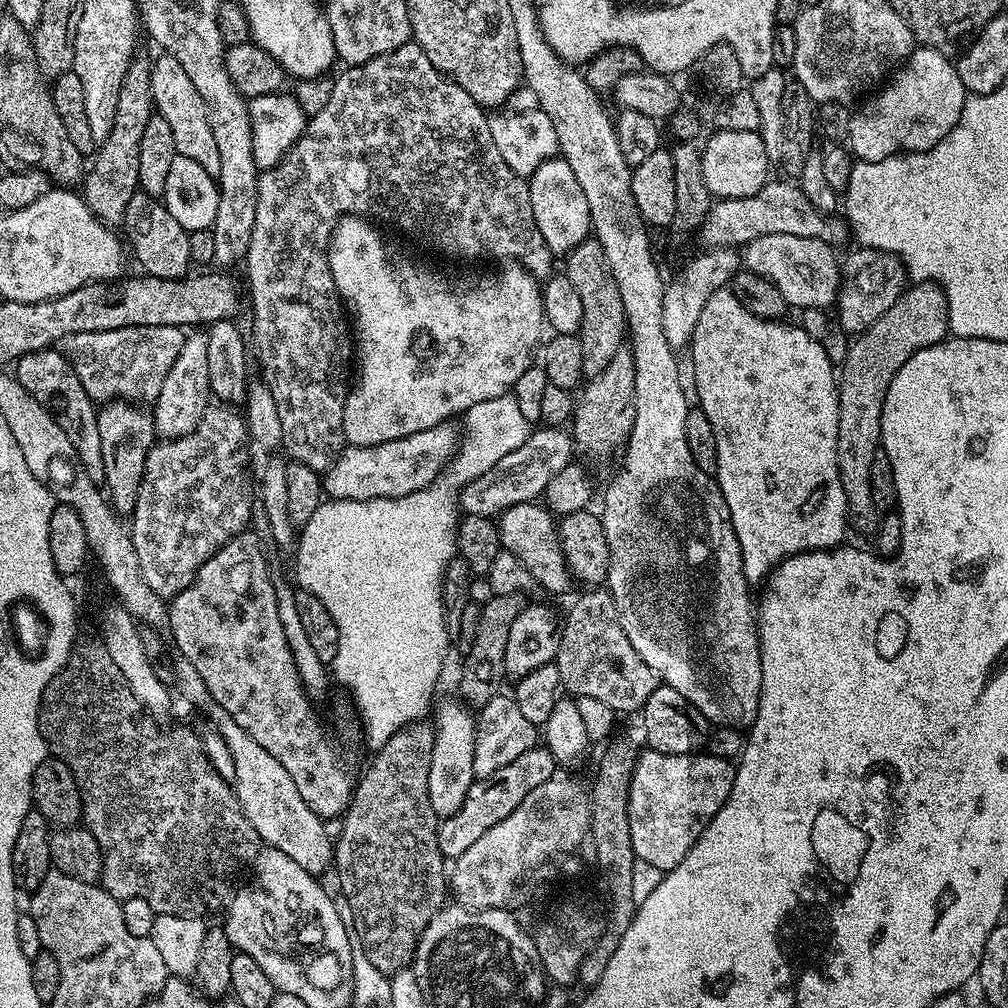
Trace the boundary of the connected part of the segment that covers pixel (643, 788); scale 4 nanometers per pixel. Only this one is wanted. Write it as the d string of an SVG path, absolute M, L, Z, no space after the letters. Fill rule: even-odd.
M701 750L690 754L639 753L629 784L630 839L634 854L658 870L670 872L698 842L702 830L722 810L734 786L736 770L732 760L724 760Z

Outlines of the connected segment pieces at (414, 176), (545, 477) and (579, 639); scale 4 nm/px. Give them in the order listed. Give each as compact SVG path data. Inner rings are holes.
M415 42L403 44L398 46L398 50L390 50L378 58L370 58L370 62L354 64L343 70L345 72L340 77L337 75L332 81L330 102L326 102L326 107L318 110L318 114L309 119L298 142L294 142L294 146L273 168L266 168L260 172L258 206L254 210L254 230L250 234L250 246L246 257L248 286L252 290L253 324L250 340L254 345L255 359L256 356L260 359L260 368L264 371L262 380L267 384L270 394L274 396L274 402L278 406L278 418L282 418L283 451L288 451L292 455L289 457L295 463L310 466L319 473L325 471L326 462L335 460L346 447L342 414L350 391L348 363L353 363L354 360L354 336L350 331L350 320L349 317L348 320L344 317L346 308L334 286L334 274L330 272L328 261L328 247L332 241L332 231L342 217L362 216L375 218L381 225L393 224L398 231L405 232L406 235L429 244L434 251L441 252L444 256L453 256L456 260L515 262L537 278L547 278L554 272L552 251L550 246L546 246L542 234L538 231L538 222L534 222L534 210L530 210L530 190L527 179L514 174L514 170L506 166L506 158L502 158L502 154L498 154L498 146L494 146L494 137L490 134L485 109L478 102L474 102L474 98L470 98L470 94L466 94L462 86L458 86L447 76L441 76L439 70L430 62L430 58L426 58L424 51Z
M547 426L539 429L535 429L517 450L506 454L460 491L458 506L465 515L494 518L510 506L531 503L543 495L554 474L573 461L575 444L565 429Z
M603 587L584 590L572 604L568 617L563 617L560 645L554 663L558 666L560 687L573 697L598 698L616 714L639 713L658 687L658 677L630 646L622 630L612 596Z

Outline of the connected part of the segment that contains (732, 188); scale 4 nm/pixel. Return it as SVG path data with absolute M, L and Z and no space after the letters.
M716 130L713 133L713 136L705 144L702 144L700 154L702 158L702 178L706 178L706 186L712 191L713 197L733 200L734 198L750 198L754 194L758 194L758 190L762 190L770 180L770 176L768 176L770 161L759 132Z

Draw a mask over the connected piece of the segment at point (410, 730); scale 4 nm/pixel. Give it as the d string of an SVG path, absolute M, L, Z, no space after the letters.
M413 722L402 730L398 730L398 734L394 734L394 738L390 738L390 742L386 742L373 755L376 757L369 762L364 777L361 780L359 777L355 781L352 800L348 803L348 811L339 821L339 824L341 823L340 837L337 835L334 840L334 873L336 872L337 878L340 879L338 892L339 895L346 898L346 902L350 902L350 910L354 910L354 931L360 936L358 946L364 951L366 958L370 958L371 964L385 974L397 972L411 965L412 955L416 952L416 943L420 941L422 930L426 930L430 918L434 918L434 914L438 914L441 908L445 907L444 895L447 897L450 892L450 880L446 875L446 858L440 852L436 837L438 817L436 811L430 806L430 754L434 750L436 730L431 723L424 723Z

